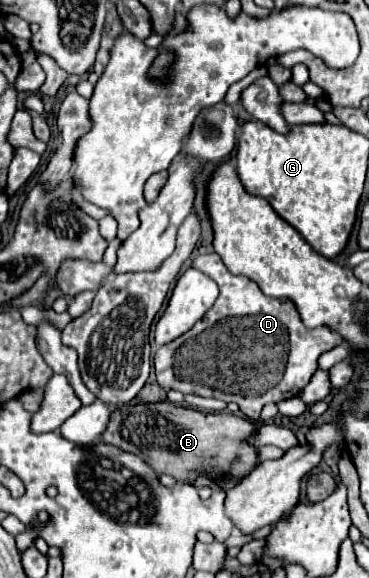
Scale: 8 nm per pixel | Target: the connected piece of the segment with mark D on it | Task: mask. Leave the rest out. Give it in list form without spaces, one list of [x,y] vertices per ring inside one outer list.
[[[216,252],[198,256],[192,266],[216,280],[220,296],[192,330],[156,350],[154,370],[162,388],[236,402],[244,416],[258,420],[264,404],[298,396],[318,370],[318,358],[344,342],[328,326],[324,332],[306,328],[290,300],[268,298],[254,280],[230,274]]]

